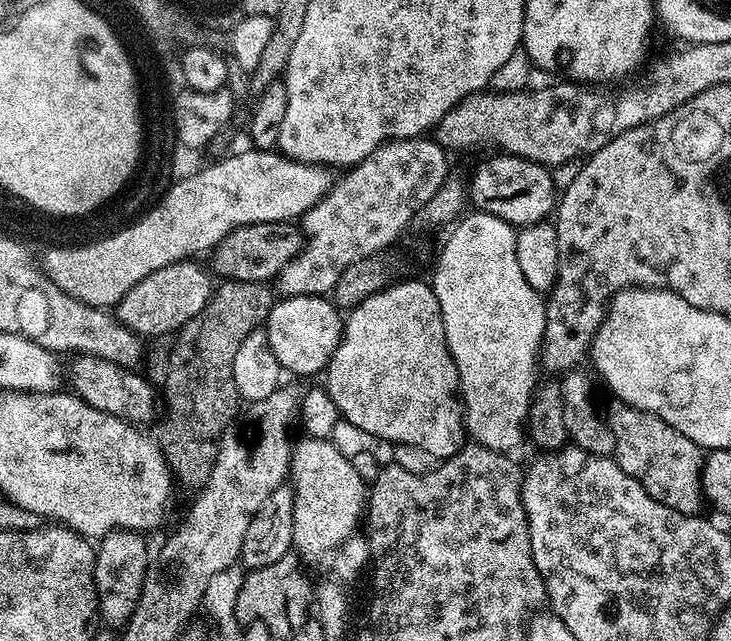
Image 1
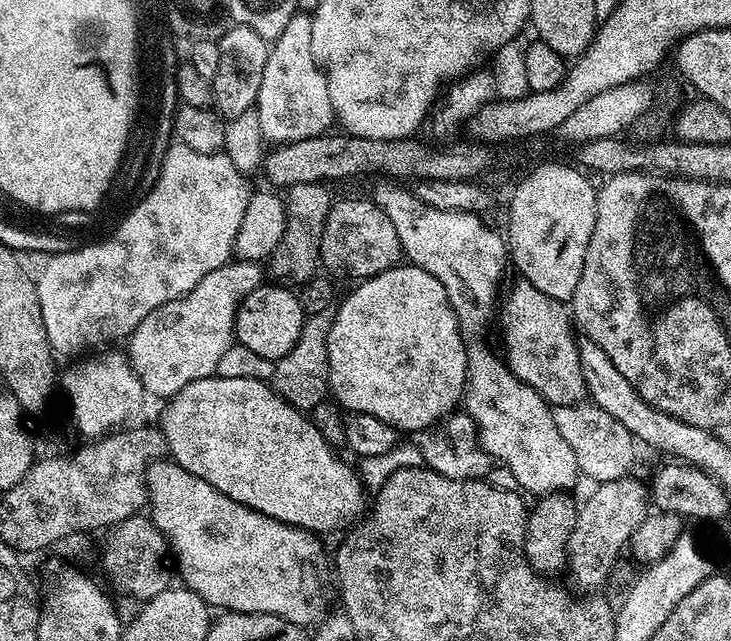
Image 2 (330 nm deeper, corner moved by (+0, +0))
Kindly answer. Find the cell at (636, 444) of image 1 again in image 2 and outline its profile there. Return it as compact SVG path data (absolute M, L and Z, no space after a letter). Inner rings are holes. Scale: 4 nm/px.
M516 278L506 292L507 288L498 304L498 320L500 316L500 340L504 343L502 359L509 371L526 386L533 388L553 409L581 403L586 393L580 365L580 346L577 337L572 337L574 321L569 309L561 301L550 298L550 294L542 294L538 286L530 286L530 282L523 278Z

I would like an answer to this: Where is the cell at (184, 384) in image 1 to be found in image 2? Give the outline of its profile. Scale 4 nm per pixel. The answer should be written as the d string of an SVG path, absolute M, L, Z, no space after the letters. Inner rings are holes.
M302 182L298 186L287 189L284 196L286 206L286 230L282 230L282 242L274 250L267 261L266 268L271 279L283 282L288 286L305 284L311 276L317 275L320 263L320 247L322 246L322 230L326 226L326 218L334 203L334 195L327 183L311 184Z

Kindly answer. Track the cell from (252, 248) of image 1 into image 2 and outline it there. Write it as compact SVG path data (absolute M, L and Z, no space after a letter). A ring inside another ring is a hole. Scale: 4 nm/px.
M371 199L340 200L333 203L322 230L320 263L329 273L337 272L340 276L367 278L377 276L401 263L402 253L398 234L390 218Z

